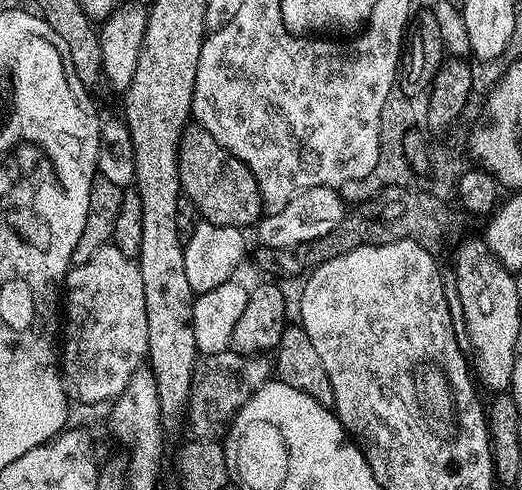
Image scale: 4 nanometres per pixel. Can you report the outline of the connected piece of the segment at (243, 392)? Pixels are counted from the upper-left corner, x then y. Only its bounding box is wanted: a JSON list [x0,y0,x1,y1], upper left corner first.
[186,349,272,440]

